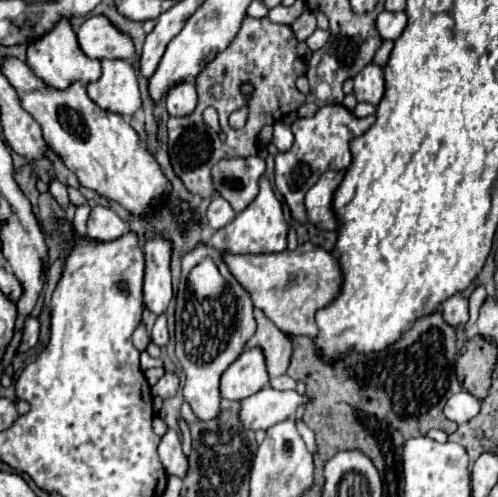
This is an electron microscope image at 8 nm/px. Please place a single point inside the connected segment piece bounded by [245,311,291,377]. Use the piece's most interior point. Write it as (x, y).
(273, 342)

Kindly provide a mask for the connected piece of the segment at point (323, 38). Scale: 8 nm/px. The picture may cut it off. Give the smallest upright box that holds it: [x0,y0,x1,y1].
[307,29,329,51]

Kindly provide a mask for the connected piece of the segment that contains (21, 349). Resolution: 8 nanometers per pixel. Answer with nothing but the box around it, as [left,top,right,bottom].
[17,315,39,353]

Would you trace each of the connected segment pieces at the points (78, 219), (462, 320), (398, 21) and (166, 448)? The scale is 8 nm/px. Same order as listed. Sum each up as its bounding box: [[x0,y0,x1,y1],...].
[[73,203,91,235],[441,295,469,327],[377,11,407,41],[159,429,187,477]]

